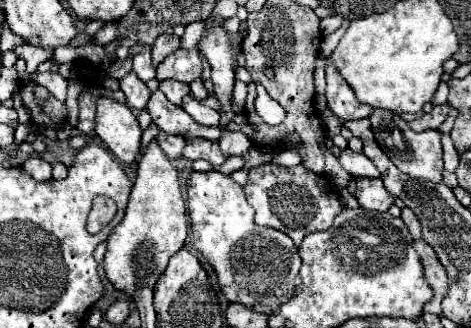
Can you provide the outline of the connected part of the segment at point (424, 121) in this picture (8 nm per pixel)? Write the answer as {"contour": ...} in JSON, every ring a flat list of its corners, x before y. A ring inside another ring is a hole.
{"contour":[[450,104,434,106,432,112,428,112,428,114,424,114,424,116,420,116,420,118,416,118,416,120,410,122,410,124,412,124,412,130,416,130,416,132,420,132,420,130,428,130,428,128,438,130,438,126,448,118,450,110,452,110]]}

